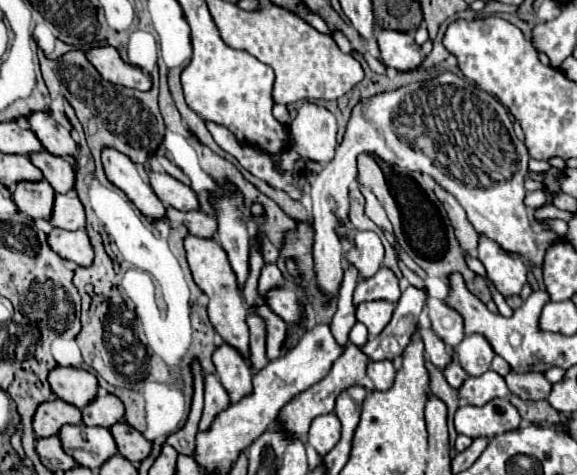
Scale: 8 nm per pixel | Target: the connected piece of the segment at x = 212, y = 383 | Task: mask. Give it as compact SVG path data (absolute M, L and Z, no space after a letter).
M208 373L204 377L204 411L202 411L202 419L198 427L206 431L214 415L226 409L228 405L230 405L230 395L226 393L226 389L222 389L222 383L218 381L218 377L214 373Z

